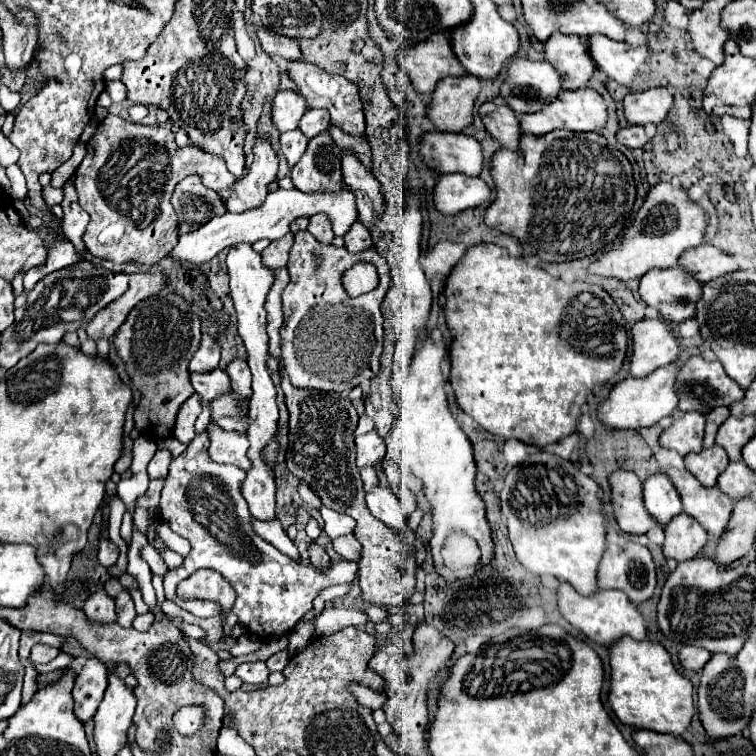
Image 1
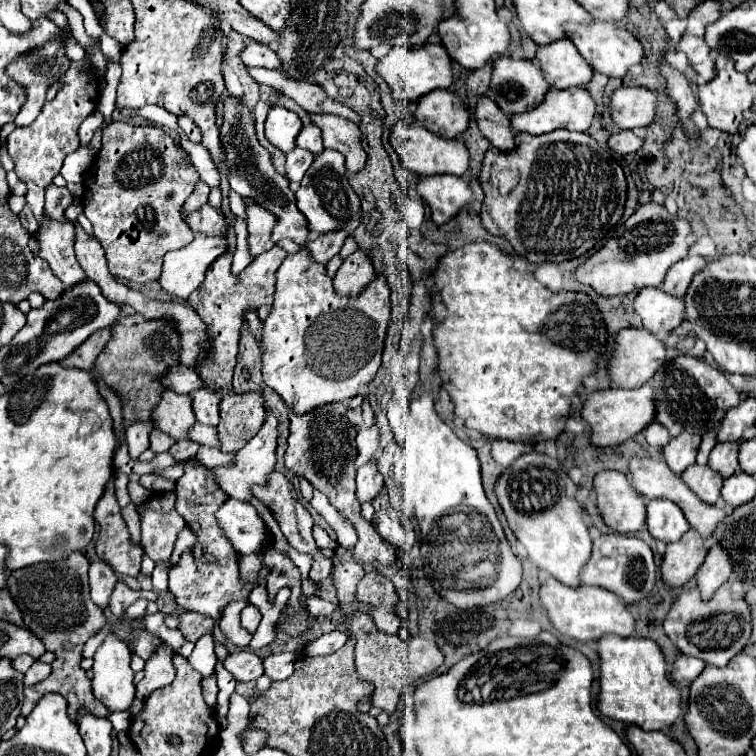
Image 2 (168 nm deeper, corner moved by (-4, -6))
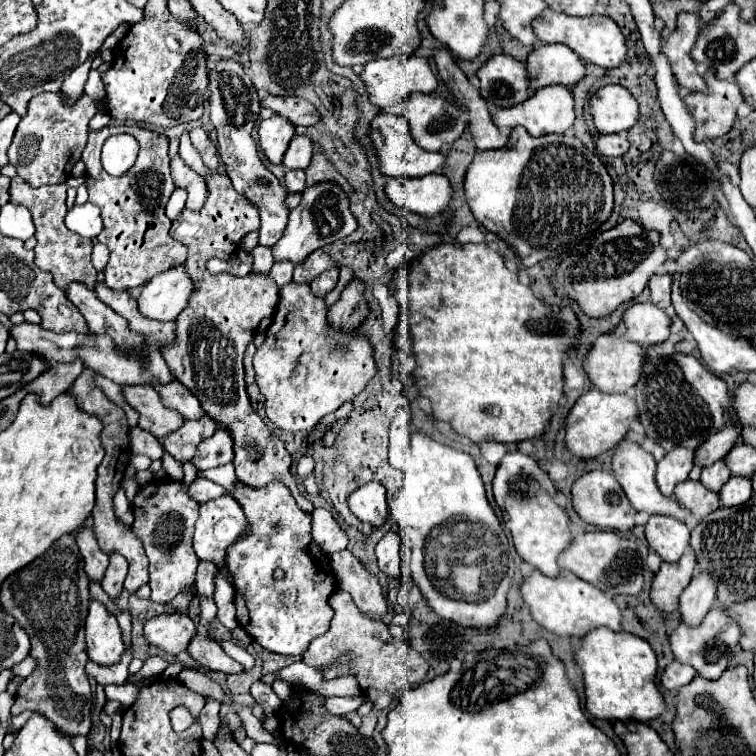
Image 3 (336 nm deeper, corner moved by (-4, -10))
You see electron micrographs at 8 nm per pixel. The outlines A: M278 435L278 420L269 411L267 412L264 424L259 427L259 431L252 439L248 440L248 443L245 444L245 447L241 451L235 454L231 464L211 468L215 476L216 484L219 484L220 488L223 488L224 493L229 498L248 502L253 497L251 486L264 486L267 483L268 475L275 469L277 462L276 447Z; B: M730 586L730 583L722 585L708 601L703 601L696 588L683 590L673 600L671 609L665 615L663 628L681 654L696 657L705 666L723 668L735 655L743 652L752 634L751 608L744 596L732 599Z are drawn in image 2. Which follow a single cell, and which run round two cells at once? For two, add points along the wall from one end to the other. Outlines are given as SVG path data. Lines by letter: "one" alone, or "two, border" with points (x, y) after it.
A: one
B: one

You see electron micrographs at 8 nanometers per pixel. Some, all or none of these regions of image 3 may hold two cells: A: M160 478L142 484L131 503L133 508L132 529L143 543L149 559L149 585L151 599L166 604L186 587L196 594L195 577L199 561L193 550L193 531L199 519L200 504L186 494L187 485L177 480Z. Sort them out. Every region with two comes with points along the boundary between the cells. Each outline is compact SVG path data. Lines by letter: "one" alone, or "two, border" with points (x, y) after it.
A: one

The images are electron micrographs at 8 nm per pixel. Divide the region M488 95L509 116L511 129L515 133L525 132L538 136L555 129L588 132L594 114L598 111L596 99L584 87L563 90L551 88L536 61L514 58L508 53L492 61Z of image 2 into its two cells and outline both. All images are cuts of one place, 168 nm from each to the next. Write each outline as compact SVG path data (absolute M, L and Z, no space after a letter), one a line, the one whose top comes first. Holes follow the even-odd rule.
M508 53L492 61L491 80L488 95L498 104L506 116L525 113L542 103L550 90L542 68L536 61L514 58Z
M568 87L563 90L551 88L539 106L525 113L509 115L509 119L511 129L515 133L525 132L538 136L555 129L588 132L597 111L596 99L593 99L584 87Z

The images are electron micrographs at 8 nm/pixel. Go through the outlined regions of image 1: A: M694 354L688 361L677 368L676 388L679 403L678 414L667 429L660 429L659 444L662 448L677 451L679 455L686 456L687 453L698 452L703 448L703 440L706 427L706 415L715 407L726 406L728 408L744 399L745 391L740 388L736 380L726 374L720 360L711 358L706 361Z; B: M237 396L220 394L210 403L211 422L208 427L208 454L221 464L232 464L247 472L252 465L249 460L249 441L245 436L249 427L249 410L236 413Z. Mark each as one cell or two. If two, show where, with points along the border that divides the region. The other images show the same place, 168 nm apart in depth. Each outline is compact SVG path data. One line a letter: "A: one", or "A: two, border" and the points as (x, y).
A: two, border (678, 413), (696, 410), (705, 415)
B: two, border (212, 423), (227, 430), (244, 434)

